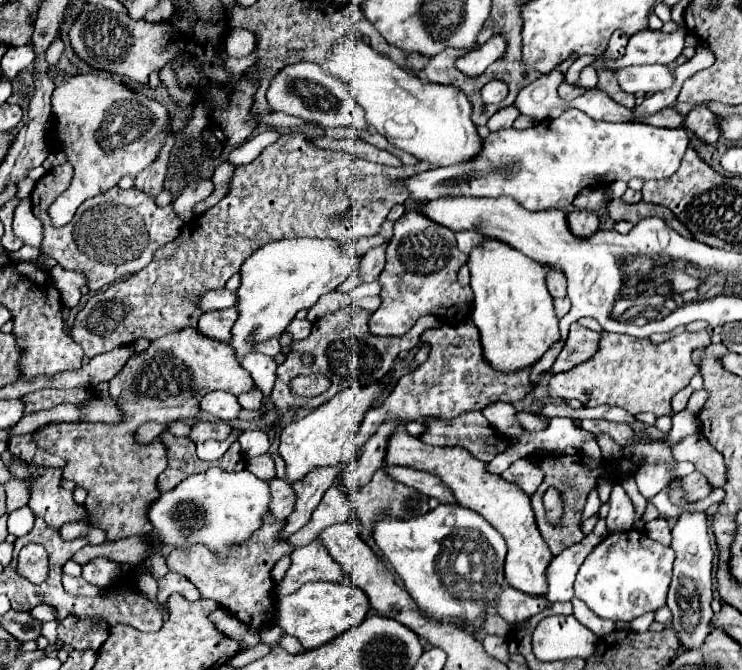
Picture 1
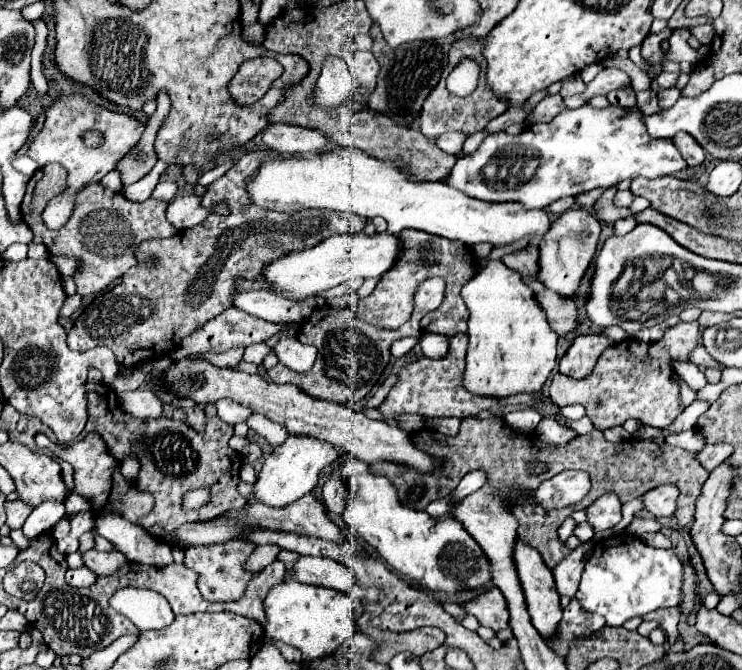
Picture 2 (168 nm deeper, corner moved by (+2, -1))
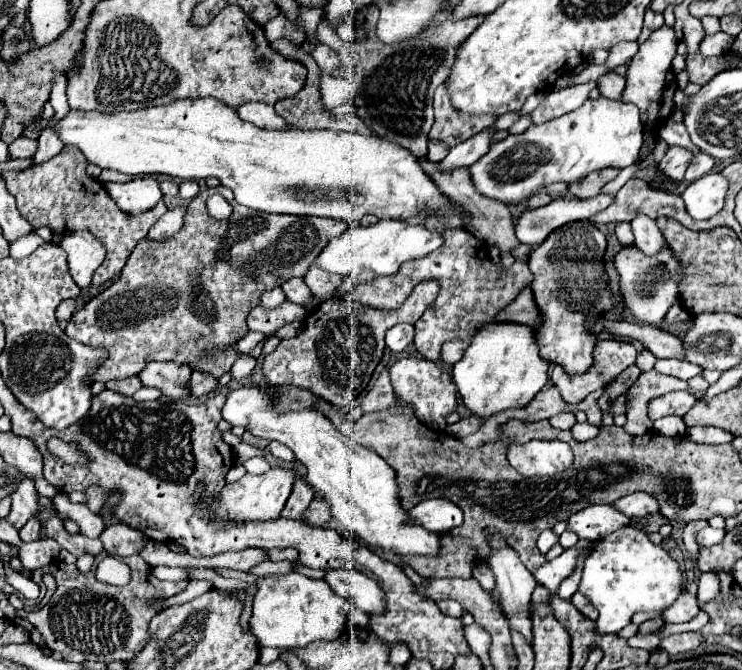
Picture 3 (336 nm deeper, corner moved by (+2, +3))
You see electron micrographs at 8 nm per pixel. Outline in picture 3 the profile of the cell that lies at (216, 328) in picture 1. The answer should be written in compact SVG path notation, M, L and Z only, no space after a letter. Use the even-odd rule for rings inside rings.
M285 301L285 305L281 305L279 309L273 309L273 311L255 307L249 311L247 327L251 331L259 331L263 335L273 335L277 329L281 329L293 321L303 321L305 315L307 315L305 307L289 303L289 301Z

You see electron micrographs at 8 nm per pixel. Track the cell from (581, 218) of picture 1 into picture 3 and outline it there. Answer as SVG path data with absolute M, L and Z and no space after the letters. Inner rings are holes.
M573 221L555 229L529 257L529 269L533 273L531 289L543 313L543 325L537 327L541 357L563 365L569 373L583 373L593 363L591 349L595 335L587 329L587 317L601 315L613 307L603 267L605 245L605 235L591 221Z

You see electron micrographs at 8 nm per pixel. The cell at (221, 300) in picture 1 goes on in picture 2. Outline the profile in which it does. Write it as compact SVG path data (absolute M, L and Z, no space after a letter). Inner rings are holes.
M247 291L247 293L237 293L235 297L235 307L243 309L249 315L255 315L273 323L293 323L293 321L301 323L305 321L305 317L309 317L309 313L315 307L321 307L321 305L325 305L321 297L313 297L305 303L303 301L297 303L271 291Z

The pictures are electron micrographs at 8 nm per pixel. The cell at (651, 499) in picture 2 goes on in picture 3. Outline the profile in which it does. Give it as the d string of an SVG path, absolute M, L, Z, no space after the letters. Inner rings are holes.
M641 491L617 499L613 507L623 511L627 517L645 517L645 515L653 515L659 511L657 499L651 493L641 493Z

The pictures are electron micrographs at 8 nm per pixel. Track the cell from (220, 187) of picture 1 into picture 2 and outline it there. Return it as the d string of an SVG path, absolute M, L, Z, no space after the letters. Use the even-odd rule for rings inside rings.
M187 195L187 197L175 197L169 207L167 207L167 221L177 229L189 229L201 223L209 215L207 209L201 207L201 201L197 195Z

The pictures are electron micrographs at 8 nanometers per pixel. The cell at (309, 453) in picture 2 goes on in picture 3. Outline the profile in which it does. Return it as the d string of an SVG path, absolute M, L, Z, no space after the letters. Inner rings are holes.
M271 467L263 475L245 475L237 483L229 483L221 491L221 499L215 505L215 515L223 521L267 521L279 517L289 493L293 491L293 481L299 477L293 469Z

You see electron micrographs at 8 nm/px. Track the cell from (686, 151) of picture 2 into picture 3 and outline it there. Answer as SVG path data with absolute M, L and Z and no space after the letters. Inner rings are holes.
M669 147L667 155L661 159L661 163L657 165L669 179L673 181L681 181L685 175L685 169L689 167L689 163L693 161L693 153L685 147Z

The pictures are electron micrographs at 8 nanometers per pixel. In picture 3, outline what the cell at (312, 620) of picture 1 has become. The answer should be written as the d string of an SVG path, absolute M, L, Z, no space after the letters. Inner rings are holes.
M216 568L214 571L224 578L241 579L257 587L249 625L261 647L291 649L305 647L313 641L335 641L347 627L347 617L353 609L351 603L333 593L331 587L321 579L309 579L301 573L257 577L253 573L227 568Z

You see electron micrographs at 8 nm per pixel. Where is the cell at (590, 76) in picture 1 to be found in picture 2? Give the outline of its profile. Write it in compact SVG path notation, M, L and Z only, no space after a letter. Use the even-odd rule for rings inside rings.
M579 75L577 77L571 76L563 83L559 95L567 97L567 95L573 95L573 93L581 93L581 89L585 89L585 83L581 81L581 77Z

